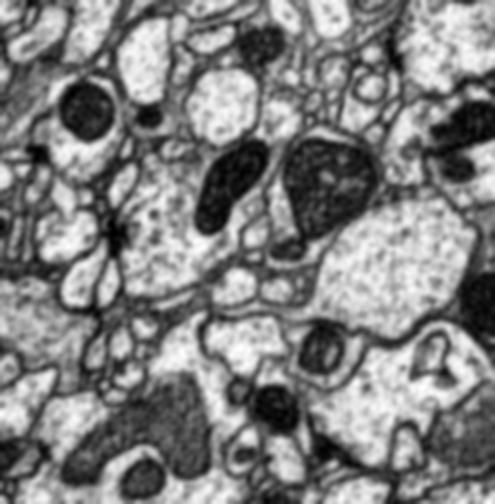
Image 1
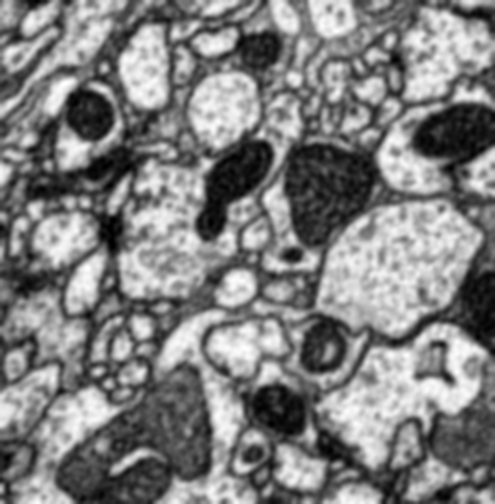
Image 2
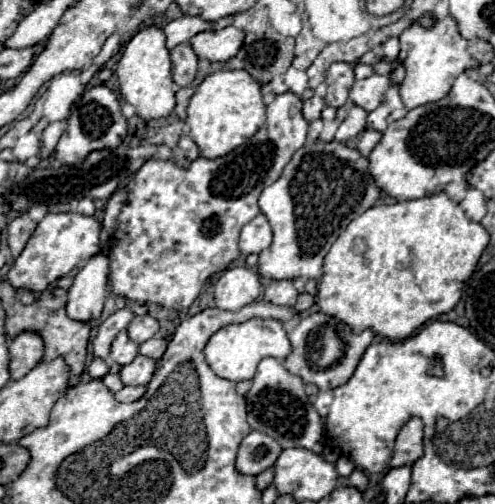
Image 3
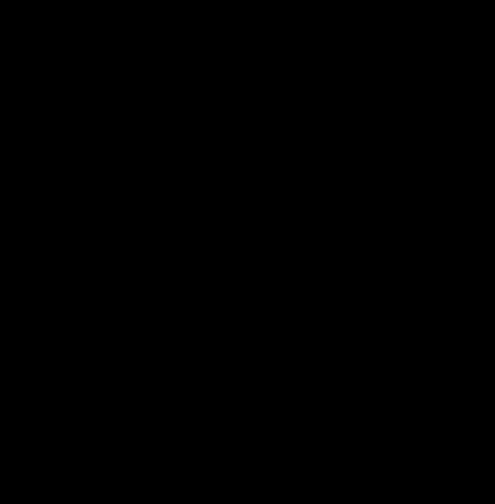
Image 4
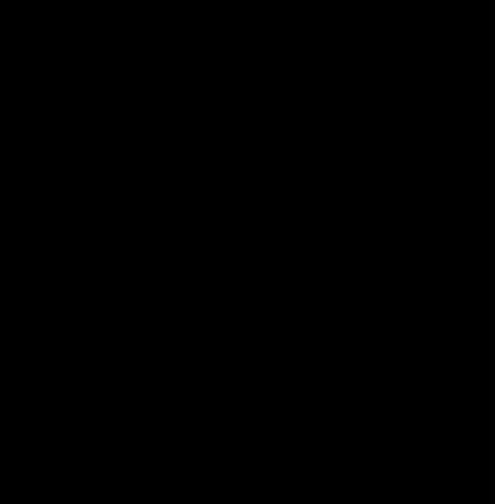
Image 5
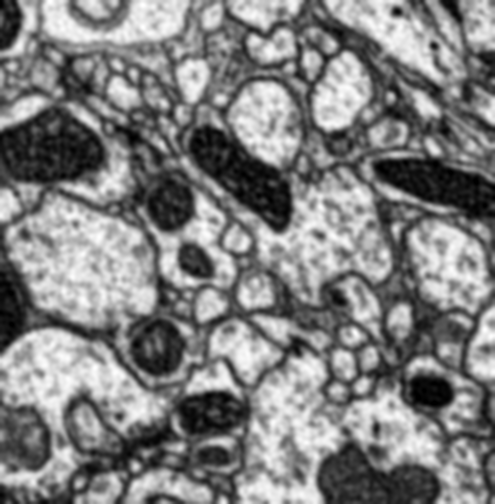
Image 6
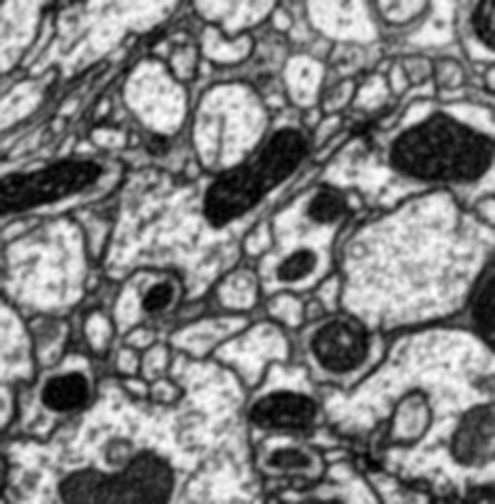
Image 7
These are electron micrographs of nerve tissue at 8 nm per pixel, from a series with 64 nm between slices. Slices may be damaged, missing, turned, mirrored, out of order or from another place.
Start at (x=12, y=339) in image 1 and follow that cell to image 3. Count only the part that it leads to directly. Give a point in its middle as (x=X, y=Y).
(x=64, y=339)

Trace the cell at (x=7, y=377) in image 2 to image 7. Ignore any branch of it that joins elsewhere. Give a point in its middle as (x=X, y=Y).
(x=50, y=334)

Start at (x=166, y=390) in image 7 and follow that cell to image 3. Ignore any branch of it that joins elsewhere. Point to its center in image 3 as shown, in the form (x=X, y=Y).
(x=129, y=394)

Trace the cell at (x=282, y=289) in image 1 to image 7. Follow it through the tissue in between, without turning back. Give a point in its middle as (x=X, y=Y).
(x=285, y=308)

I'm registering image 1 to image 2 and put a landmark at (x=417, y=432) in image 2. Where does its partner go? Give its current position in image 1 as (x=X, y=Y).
(x=417, y=432)

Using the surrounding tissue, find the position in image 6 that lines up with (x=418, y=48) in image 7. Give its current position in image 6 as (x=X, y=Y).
(x=76, y=48)

